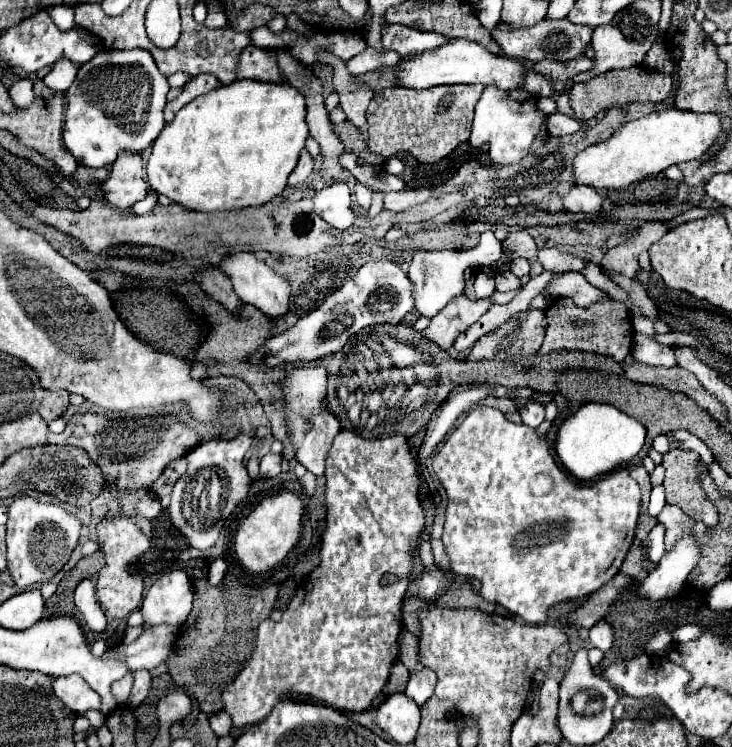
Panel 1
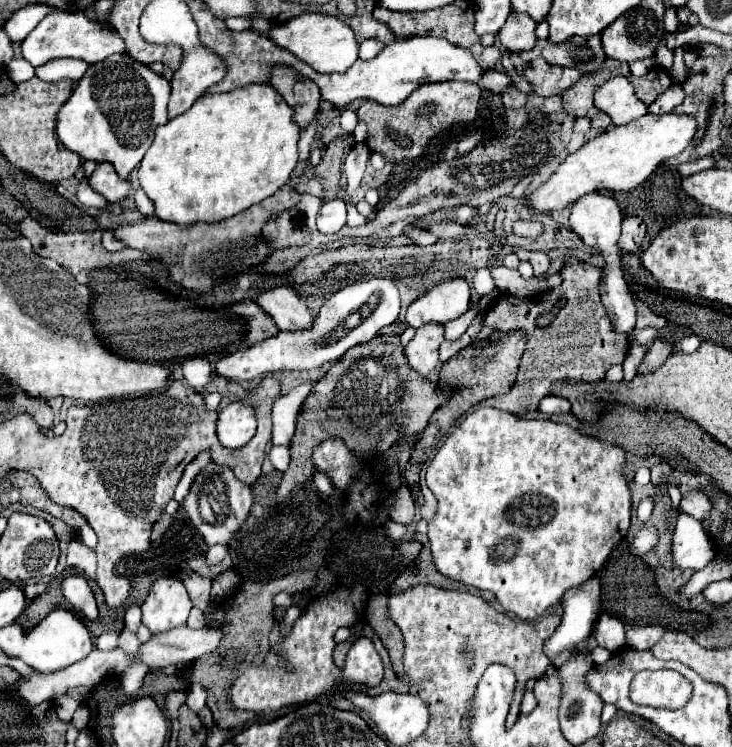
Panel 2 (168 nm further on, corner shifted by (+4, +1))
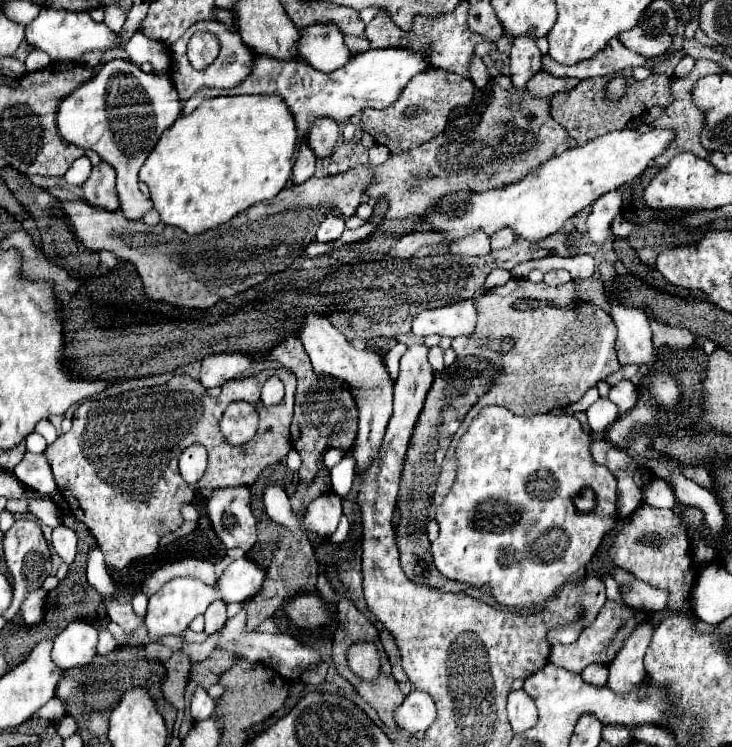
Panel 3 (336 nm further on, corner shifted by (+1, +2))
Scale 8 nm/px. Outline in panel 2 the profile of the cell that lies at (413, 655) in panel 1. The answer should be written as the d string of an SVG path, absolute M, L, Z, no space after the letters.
M387 592L375 594L369 600L365 616L367 616L367 622L373 628L373 632L381 638L381 642L389 650L393 670L397 672L397 676L403 676L403 672L405 672L405 668L403 668L403 636L401 636L399 626L391 620L387 604L389 604Z

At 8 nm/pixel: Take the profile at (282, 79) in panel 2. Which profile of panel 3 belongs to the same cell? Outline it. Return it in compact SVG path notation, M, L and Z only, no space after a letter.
M330 119L314 121L314 129L310 129L308 145L314 151L316 159L326 159L334 153L334 147L338 143L338 125Z

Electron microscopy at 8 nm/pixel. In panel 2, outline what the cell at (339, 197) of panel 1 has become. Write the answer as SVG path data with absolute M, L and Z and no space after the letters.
M333 198L329 202L323 202L319 216L317 216L317 228L323 234L335 234L345 226L345 202L339 198Z

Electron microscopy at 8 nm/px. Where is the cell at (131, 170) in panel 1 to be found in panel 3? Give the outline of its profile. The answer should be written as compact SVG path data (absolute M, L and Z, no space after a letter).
M98 163L92 167L90 177L82 183L84 201L92 207L100 207L106 211L118 211L118 195L116 195L116 171L108 163Z

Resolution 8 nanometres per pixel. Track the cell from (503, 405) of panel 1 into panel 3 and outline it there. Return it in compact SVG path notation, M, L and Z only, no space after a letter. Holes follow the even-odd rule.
M510 279L506 285L492 287L490 291L474 299L474 305L478 311L478 337L514 337L518 341L518 349L514 349L514 353L508 353L506 357L498 357L474 343L468 343L466 337L452 339L452 349L456 353L456 359L464 359L468 355L476 355L480 359L492 359L500 367L506 367L506 373L500 373L494 379L492 389L488 389L470 409L453 437L434 491L434 505L440 505L444 501L456 479L456 459L454 459L456 445L466 433L470 421L480 413L480 409L484 409L486 405L502 405L522 417L544 415L554 407L576 403L590 387L594 387L598 381L606 379L610 373L620 369L618 357L614 353L616 325L612 317L600 307L578 299L572 281L558 287L550 287L542 281L532 283L528 279ZM522 297L536 301L552 301L554 305L518 311L514 309L514 301Z

